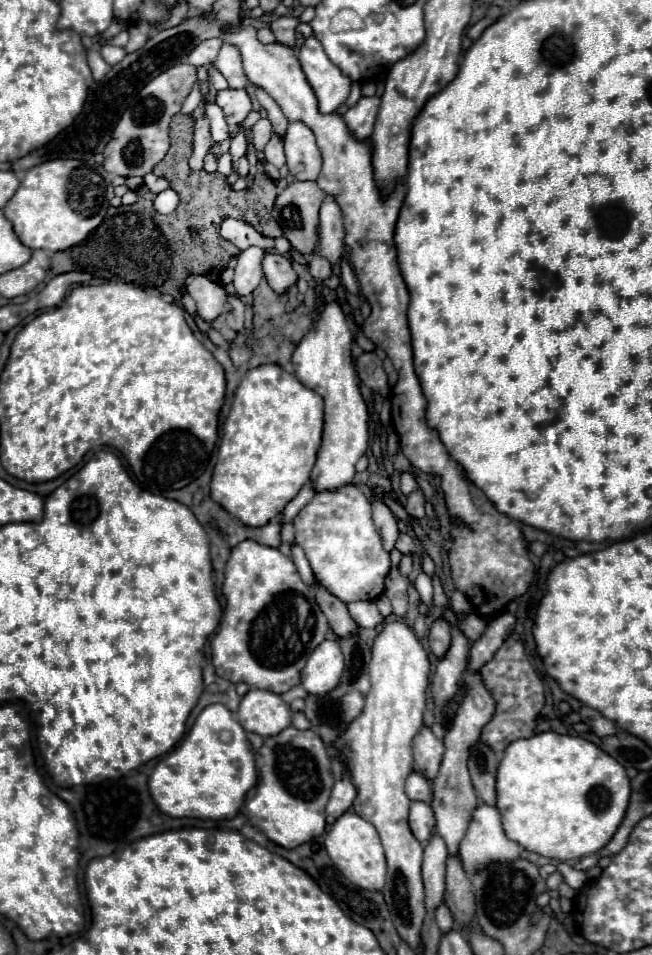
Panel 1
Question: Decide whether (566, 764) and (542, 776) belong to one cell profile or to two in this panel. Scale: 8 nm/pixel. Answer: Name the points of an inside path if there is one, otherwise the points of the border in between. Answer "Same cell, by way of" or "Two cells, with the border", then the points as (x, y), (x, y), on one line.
Same cell, by way of (555, 771)

